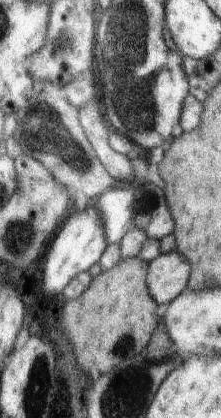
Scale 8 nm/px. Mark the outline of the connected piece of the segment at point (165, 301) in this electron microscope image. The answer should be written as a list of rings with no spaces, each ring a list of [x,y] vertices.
[[[182,252],[162,254],[151,263],[149,284],[152,295],[163,308],[188,291],[192,280],[192,262]]]

